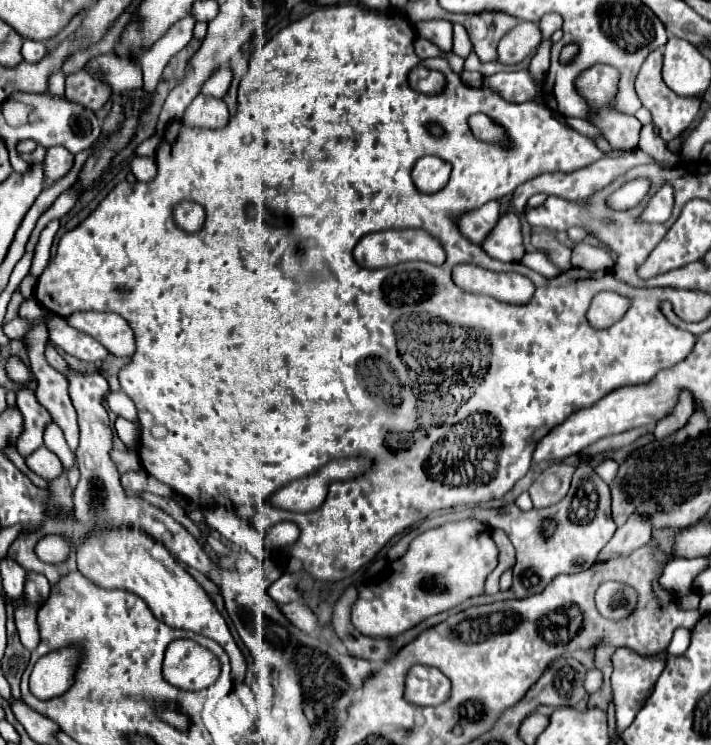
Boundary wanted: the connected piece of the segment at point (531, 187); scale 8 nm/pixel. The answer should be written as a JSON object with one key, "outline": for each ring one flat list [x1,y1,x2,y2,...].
{"outline":[[583,167,573,173,543,173,525,181,513,193,513,209,523,211,527,199,535,193,557,195,569,201,587,201,593,195,593,167]]}

